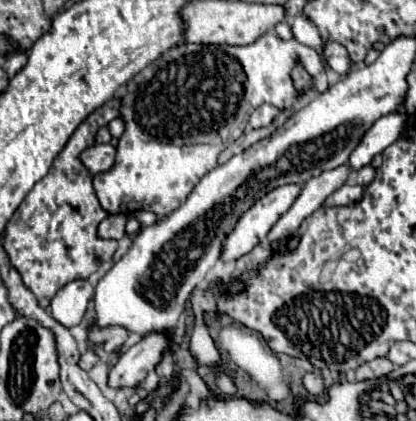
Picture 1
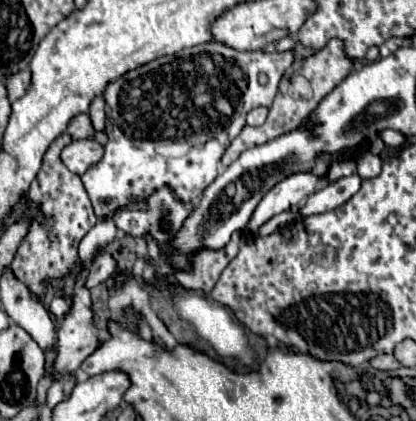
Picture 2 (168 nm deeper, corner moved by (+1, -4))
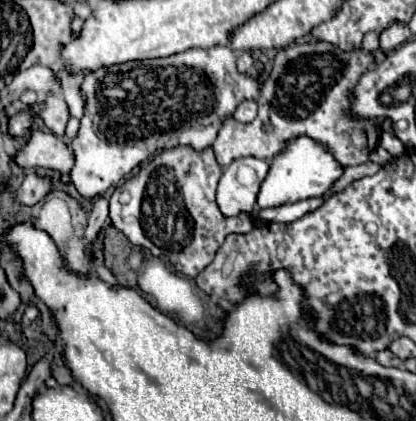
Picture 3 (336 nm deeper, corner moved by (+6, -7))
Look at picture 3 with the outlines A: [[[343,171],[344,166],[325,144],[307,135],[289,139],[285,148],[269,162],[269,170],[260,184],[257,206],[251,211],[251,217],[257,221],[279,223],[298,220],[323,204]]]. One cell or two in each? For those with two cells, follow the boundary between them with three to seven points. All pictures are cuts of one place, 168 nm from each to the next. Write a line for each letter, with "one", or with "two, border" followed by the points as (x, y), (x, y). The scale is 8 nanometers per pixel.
A: two, border (327, 195), (306, 197), (276, 206), (257, 207)

